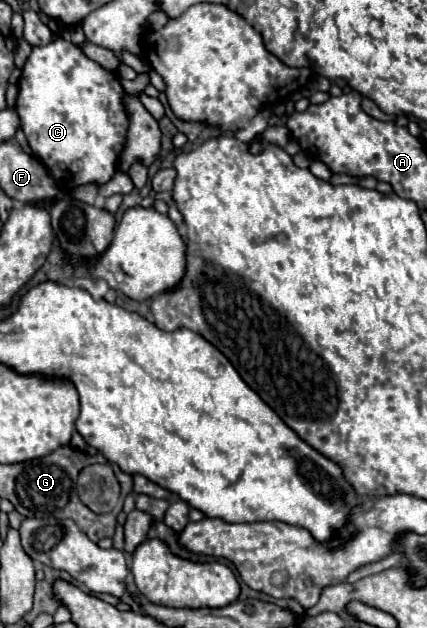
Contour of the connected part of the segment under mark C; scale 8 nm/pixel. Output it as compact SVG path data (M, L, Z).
M58 36L46 46L32 48L32 54L28 56L18 82L18 90L20 92L18 92L16 112L20 116L26 140L34 156L46 162L50 176L54 178L60 190L68 192L74 186L90 184L90 182L104 184L114 176L118 156L124 148L128 114L122 106L124 90L112 72L104 70L98 62L90 60L78 46Z

